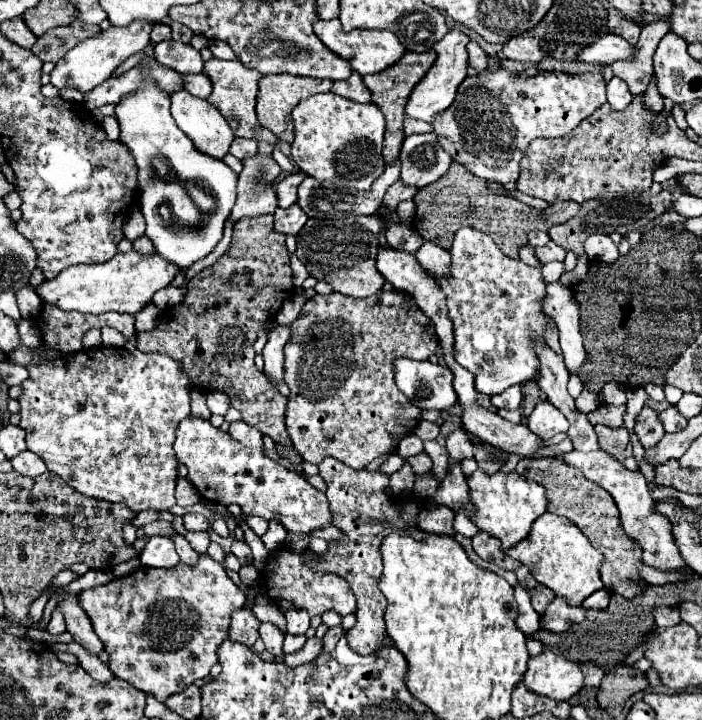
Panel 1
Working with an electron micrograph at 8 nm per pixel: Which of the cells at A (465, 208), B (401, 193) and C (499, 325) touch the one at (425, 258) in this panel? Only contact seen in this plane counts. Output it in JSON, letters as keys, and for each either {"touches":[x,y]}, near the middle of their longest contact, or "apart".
{"A":{"touches":[437,244]},"B":"apart","C":{"touches":[443,273]}}

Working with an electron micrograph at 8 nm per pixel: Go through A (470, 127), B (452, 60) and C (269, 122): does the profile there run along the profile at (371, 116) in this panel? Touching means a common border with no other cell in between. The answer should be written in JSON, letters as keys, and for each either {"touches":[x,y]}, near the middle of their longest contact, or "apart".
{"A":"apart","B":"apart","C":{"touches":[293,109]}}

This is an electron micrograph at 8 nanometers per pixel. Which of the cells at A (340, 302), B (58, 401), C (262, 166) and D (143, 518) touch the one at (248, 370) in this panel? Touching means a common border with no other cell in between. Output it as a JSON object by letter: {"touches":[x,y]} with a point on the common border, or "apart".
{"A":{"touches":[285,423]},"B":{"touches":[170,357]},"C":{"touches":[253,216]},"D":"apart"}

